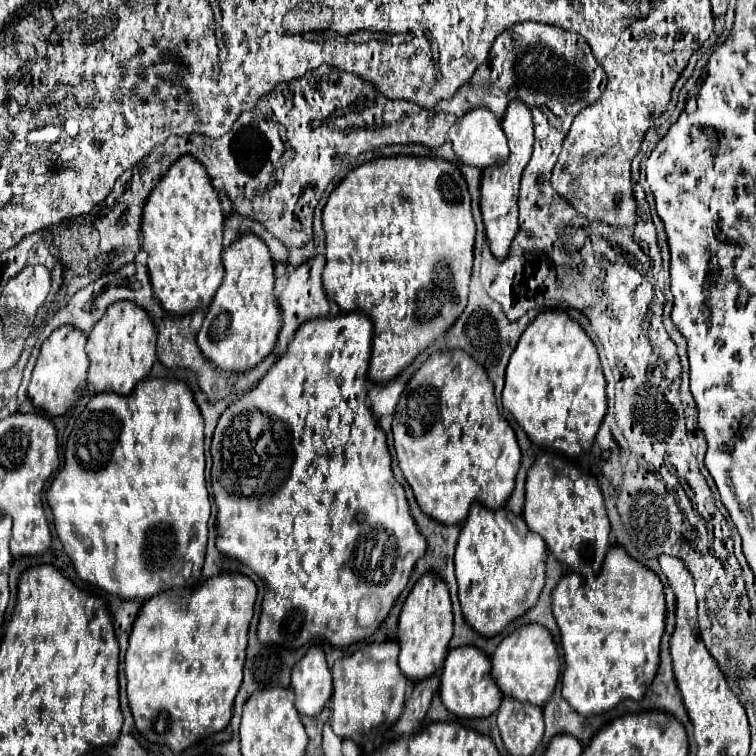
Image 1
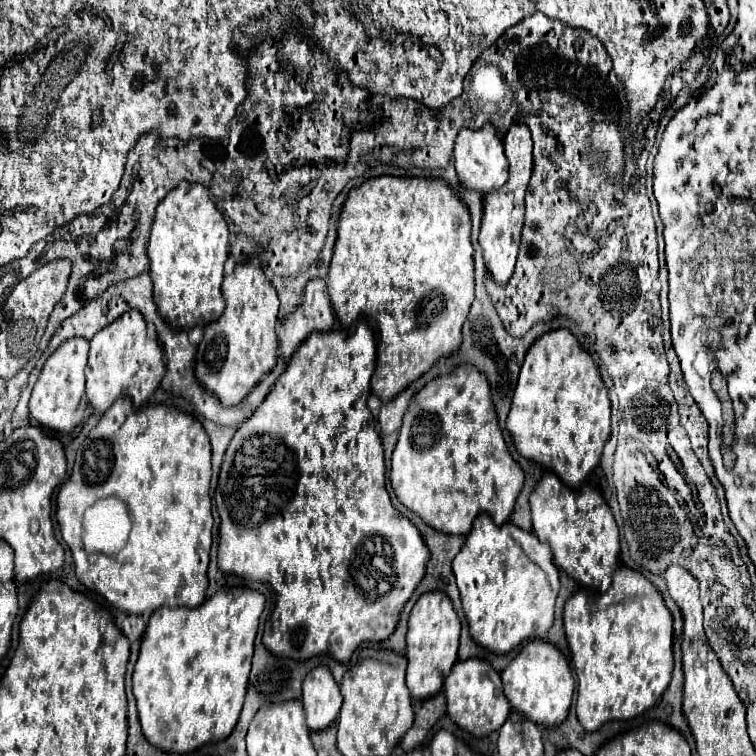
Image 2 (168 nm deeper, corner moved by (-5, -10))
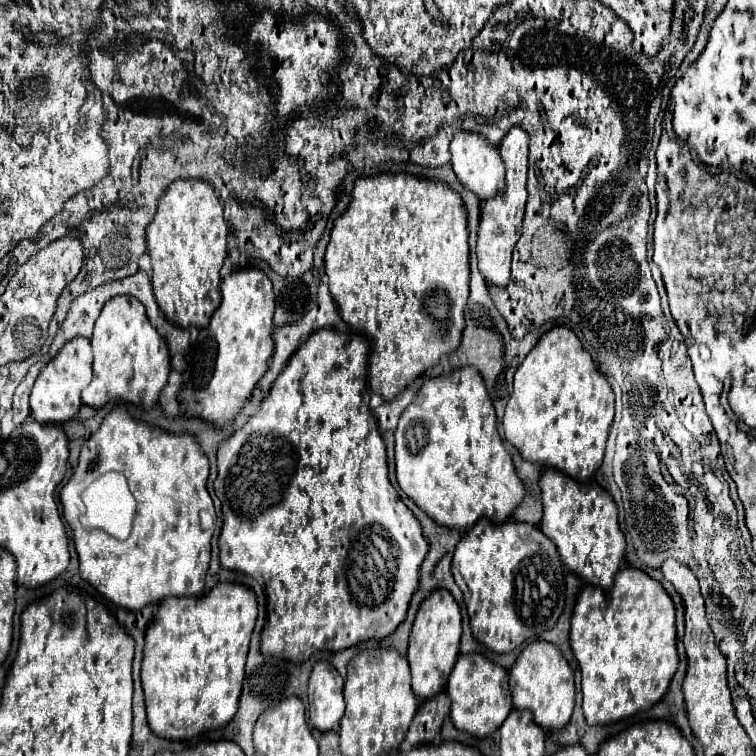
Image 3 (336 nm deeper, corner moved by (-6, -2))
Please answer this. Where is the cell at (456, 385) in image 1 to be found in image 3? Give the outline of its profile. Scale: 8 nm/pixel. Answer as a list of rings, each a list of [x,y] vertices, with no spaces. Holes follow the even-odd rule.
[[[456,368],[446,376],[430,378],[422,384],[416,400],[402,412],[396,428],[396,476],[400,488],[440,526],[466,530],[482,518],[500,524],[512,516],[526,488],[496,430],[494,406],[476,368]]]

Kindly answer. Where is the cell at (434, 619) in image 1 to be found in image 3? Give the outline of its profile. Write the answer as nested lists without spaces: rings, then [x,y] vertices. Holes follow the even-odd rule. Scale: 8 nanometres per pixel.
[[[448,590],[432,592],[422,602],[416,614],[412,634],[410,634],[410,648],[408,648],[408,662],[412,670],[412,690],[420,700],[432,698],[434,694],[438,694],[438,690],[446,686],[450,670],[460,654],[460,634],[462,634],[462,618],[460,618],[460,608],[454,596]]]

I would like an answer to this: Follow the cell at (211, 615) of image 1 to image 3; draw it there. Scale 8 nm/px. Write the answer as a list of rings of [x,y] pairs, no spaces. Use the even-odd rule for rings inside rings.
[[[216,584],[204,596],[166,598],[146,630],[142,660],[142,688],[146,694],[148,724],[154,734],[168,740],[188,740],[204,730],[222,728],[236,714],[244,680],[244,664],[250,636],[256,624],[258,606],[250,588],[240,584]]]

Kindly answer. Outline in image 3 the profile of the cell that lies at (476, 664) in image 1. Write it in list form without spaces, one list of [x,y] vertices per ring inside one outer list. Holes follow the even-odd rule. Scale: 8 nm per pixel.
[[[462,654],[448,678],[446,692],[450,694],[452,706],[450,706],[450,718],[454,726],[462,732],[468,732],[476,738],[490,736],[502,722],[506,720],[506,714],[512,710],[512,698],[506,696],[506,670],[482,654]]]

